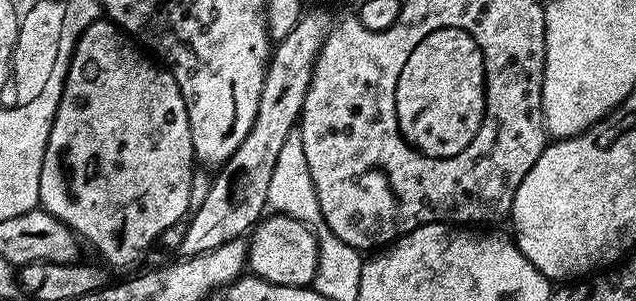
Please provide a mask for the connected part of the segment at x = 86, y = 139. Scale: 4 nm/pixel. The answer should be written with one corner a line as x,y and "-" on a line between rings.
101,17
97,21
93,21
93,25
89,25
89,29
85,29
85,33
81,33
75,46
75,52
71,55
71,64
67,66
67,76
63,79
63,96
55,114
53,129
49,133
45,161
41,165
39,201
42,210
49,212
53,217
60,219
66,227
71,228
80,240
85,241
86,246
88,243
100,255
98,258
108,268
135,267
146,257
147,250
154,245
155,239
161,238
166,233
167,227
173,226
174,223
182,224
184,222
185,216
191,211
189,193
191,192
191,182
196,174
197,163
193,141
189,133
189,117
185,109
185,101
181,97
181,89
177,89
177,81
171,72
158,62
148,58
110,19

